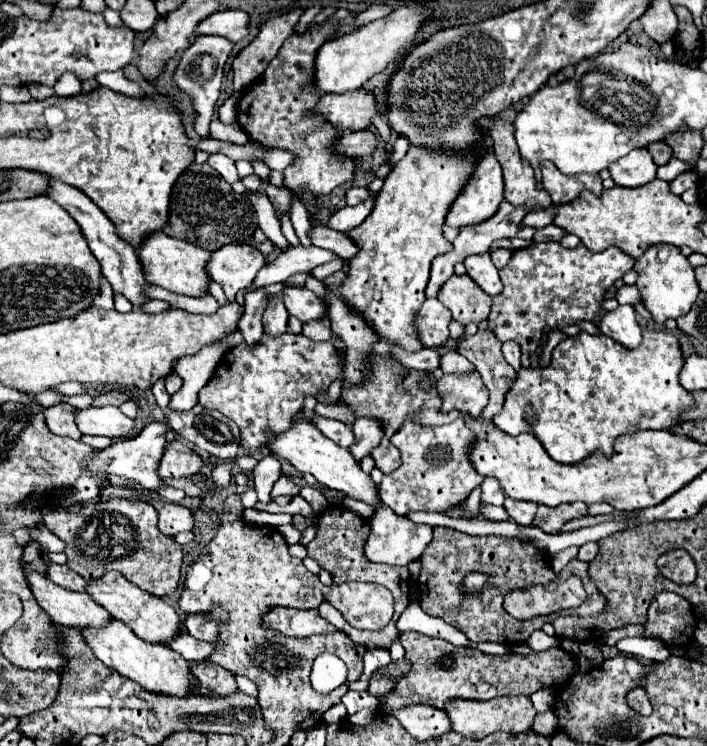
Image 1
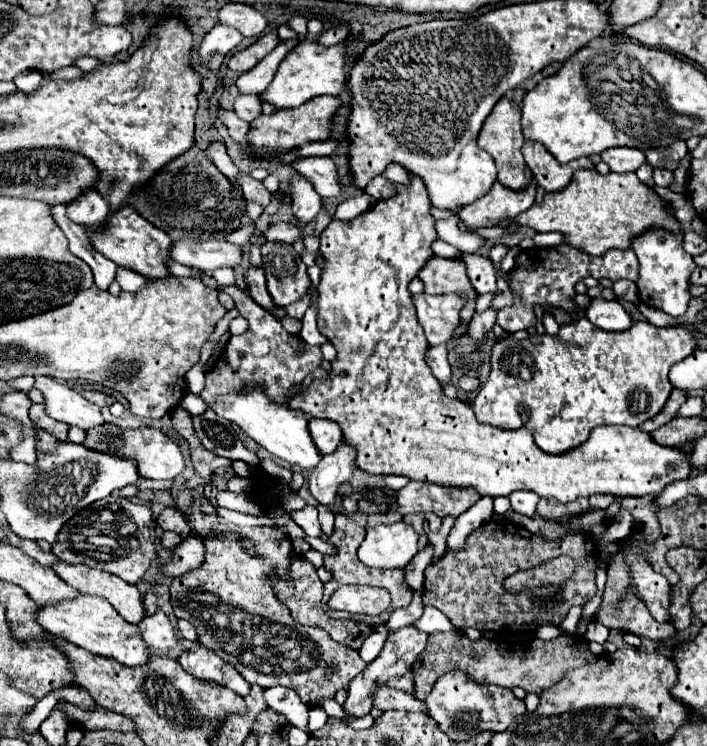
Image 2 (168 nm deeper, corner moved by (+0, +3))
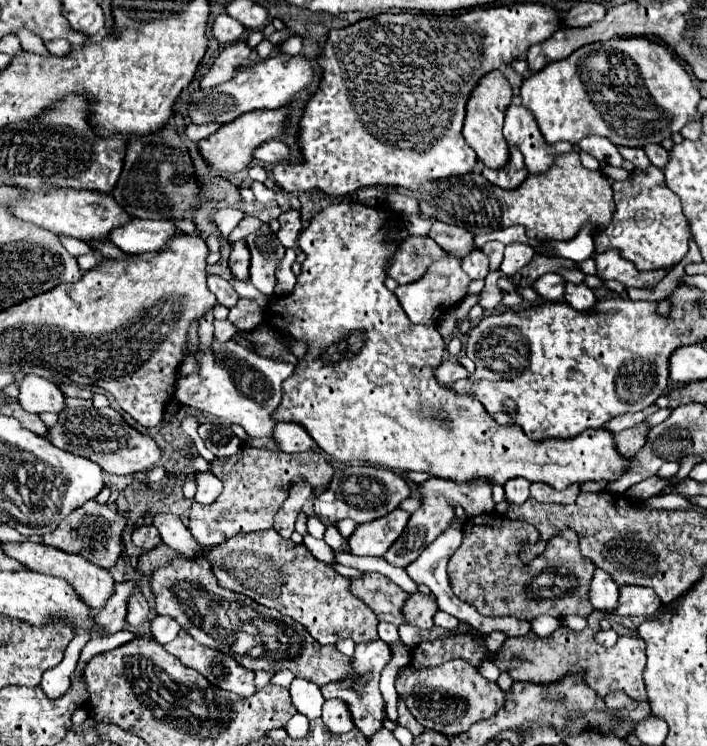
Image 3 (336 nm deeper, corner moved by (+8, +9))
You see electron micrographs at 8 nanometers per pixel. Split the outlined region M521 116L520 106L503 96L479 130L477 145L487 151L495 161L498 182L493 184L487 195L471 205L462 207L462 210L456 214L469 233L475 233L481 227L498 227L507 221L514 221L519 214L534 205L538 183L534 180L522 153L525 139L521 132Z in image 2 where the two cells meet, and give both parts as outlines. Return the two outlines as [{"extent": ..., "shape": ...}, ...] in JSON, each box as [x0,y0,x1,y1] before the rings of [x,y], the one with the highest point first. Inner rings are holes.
[{"extent":[477,96,534,191],"shape":[[[503,96],[489,114],[489,118],[483,122],[483,127],[477,136],[477,145],[487,151],[495,161],[498,182],[512,191],[523,191],[534,181],[531,169],[529,169],[522,153],[525,139],[521,132],[521,116],[520,106]]]},{"extent":[456,180,537,233],"shape":[[[534,180],[523,191],[512,191],[495,182],[487,195],[462,207],[456,216],[463,221],[469,233],[475,233],[481,227],[498,227],[507,221],[514,221],[519,214],[534,205],[537,186]]]}]

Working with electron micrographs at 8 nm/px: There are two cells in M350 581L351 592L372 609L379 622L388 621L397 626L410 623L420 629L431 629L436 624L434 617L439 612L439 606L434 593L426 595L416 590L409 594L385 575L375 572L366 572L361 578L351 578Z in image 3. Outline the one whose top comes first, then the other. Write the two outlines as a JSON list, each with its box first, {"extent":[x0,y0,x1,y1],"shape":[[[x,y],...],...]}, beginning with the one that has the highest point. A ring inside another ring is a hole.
[{"extent":[350,572,410,626],"shape":[[[366,572],[361,578],[351,578],[350,581],[351,592],[372,609],[379,622],[388,621],[397,626],[406,623],[402,611],[410,594],[401,589],[399,585],[393,583],[393,581],[385,577],[385,575],[380,575],[380,573],[375,572]]]},{"extent":[402,590,439,629],"shape":[[[419,590],[410,594],[402,611],[406,623],[415,625],[420,629],[433,628],[436,624],[434,617],[437,612],[439,612],[439,606],[434,593],[426,595]]]}]

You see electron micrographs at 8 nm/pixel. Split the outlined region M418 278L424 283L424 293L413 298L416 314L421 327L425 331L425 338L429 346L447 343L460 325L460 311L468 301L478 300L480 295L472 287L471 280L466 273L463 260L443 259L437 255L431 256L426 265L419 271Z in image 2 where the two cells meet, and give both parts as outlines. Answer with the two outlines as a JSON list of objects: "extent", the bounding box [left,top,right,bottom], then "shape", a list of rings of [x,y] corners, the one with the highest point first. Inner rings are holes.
[{"extent":[418,256,480,302],"shape":[[[431,256],[419,271],[418,278],[424,283],[425,293],[430,295],[455,294],[466,302],[478,300],[480,295],[472,287],[463,260],[443,259]]]},{"extent":[413,293,466,346],"shape":[[[421,293],[413,298],[416,314],[429,346],[447,343],[460,325],[460,311],[466,305],[462,296],[455,294],[430,295]]]}]

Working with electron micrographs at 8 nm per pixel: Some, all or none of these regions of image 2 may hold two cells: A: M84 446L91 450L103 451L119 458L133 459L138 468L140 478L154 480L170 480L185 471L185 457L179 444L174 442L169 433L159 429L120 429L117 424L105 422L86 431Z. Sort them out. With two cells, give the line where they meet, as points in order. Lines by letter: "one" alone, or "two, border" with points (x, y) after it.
A: one

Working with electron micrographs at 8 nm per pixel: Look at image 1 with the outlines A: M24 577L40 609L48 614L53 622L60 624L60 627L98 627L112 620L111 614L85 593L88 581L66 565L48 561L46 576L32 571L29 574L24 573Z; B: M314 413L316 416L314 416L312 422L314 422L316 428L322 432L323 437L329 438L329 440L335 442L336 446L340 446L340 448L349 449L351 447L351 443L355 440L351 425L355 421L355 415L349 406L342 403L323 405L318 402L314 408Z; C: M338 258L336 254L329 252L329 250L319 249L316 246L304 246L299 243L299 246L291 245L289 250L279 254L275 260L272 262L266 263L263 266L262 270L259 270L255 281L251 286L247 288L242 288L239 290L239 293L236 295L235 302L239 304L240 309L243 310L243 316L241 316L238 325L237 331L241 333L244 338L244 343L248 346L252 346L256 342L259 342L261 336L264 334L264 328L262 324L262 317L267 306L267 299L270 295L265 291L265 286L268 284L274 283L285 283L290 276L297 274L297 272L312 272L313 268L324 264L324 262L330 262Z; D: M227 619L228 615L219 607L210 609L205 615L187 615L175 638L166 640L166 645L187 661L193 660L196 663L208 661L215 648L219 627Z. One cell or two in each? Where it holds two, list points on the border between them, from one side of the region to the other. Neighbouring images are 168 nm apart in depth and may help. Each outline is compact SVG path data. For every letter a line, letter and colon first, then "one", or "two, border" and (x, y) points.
A: two, border (46, 574), (63, 587), (73, 591), (84, 592)
B: two, border (316, 415), (332, 417), (350, 425)
C: two, border (264, 287), (251, 289), (244, 295), (243, 309)
D: two, border (182, 624), (183, 628), (192, 637), (197, 640), (213, 643)

